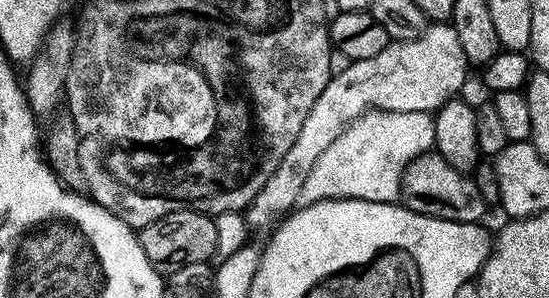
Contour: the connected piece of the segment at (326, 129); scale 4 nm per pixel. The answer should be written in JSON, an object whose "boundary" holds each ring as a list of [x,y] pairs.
{"boundary":[[[437,21],[417,39],[390,41],[383,53],[350,62],[330,79],[303,123],[299,137],[285,163],[312,165],[323,149],[368,111],[428,111],[437,113],[449,100],[456,100],[465,87],[471,64],[459,33],[448,22]]]}

